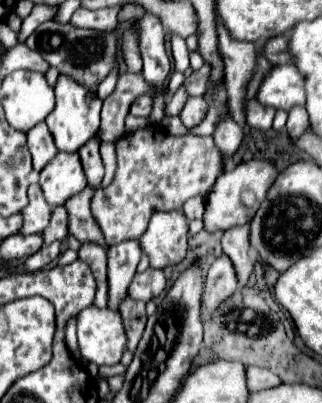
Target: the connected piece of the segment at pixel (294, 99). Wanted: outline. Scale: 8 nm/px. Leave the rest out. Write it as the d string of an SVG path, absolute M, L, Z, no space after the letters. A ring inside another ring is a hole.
M274 66L272 72L264 78L256 98L266 106L284 112L290 112L294 106L304 106L304 76L296 70L296 66Z

